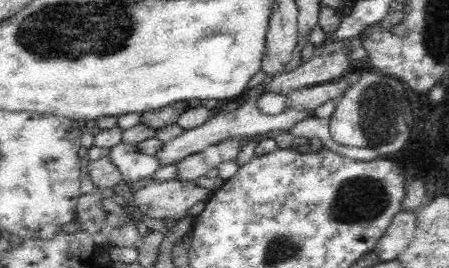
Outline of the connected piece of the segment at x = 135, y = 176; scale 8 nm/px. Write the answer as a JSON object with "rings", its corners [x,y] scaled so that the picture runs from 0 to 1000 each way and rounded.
{"rings":[[[267,530],[243,556],[241,575],[249,604],[267,634],[274,672],[290,687],[301,672],[336,664],[359,623],[354,601],[336,578],[314,575],[303,541]]]}

